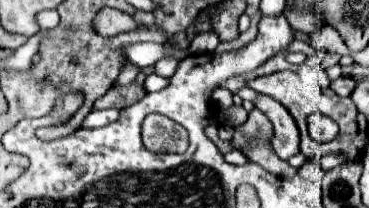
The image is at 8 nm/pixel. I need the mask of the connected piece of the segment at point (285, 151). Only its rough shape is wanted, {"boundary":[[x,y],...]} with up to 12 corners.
{"boundary":[[257,94],[253,104],[273,124],[271,144],[289,160],[299,152],[299,128],[281,102]]}

